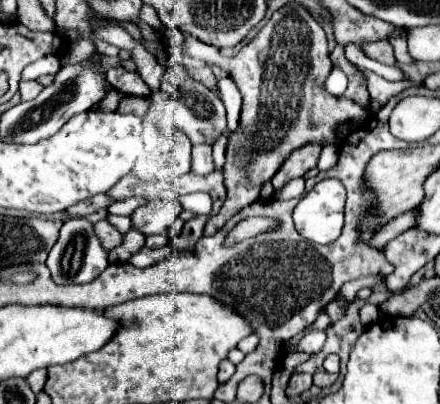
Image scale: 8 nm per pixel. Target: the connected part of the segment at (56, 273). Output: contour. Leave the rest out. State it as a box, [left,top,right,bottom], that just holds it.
[47,217,107,285]

